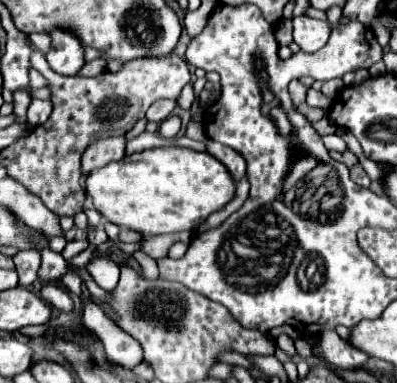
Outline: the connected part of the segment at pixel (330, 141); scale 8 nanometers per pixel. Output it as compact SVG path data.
M327 135L327 137L323 137L323 143L329 151L345 151L347 149L345 141L339 135Z

